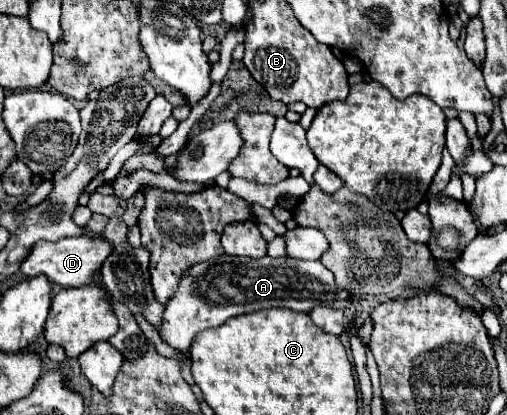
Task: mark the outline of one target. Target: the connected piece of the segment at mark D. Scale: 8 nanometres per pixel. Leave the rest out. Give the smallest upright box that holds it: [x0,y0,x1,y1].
[22,236,112,288]

